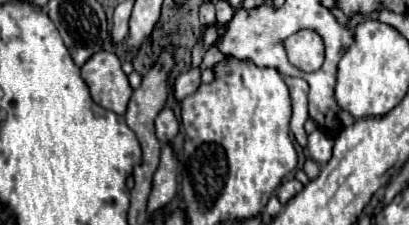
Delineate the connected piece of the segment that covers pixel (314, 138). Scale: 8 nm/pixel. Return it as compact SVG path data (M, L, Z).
M317 129L317 131L313 131L313 133L309 135L309 145L307 145L307 149L309 149L309 155L311 155L313 161L317 161L319 165L325 165L325 163L331 159L333 139L331 139L327 133L323 133L321 129Z

